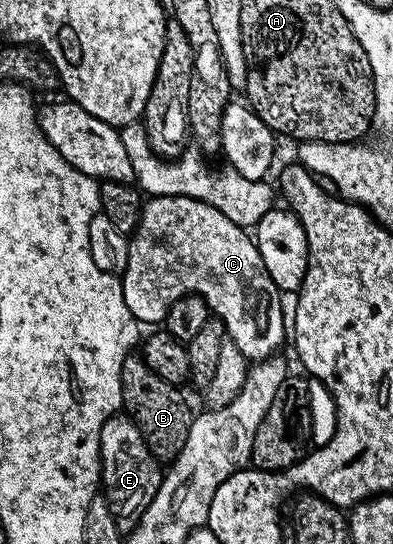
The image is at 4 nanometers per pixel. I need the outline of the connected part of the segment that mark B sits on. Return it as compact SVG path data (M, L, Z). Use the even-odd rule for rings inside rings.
M130 356L123 360L121 405L124 413L132 418L139 432L143 432L143 440L150 452L165 464L172 463L183 444L187 444L187 432L191 432L191 424L195 417L195 410L189 407L188 400L181 392L181 386L173 386L160 378L154 370L147 368L144 357Z

